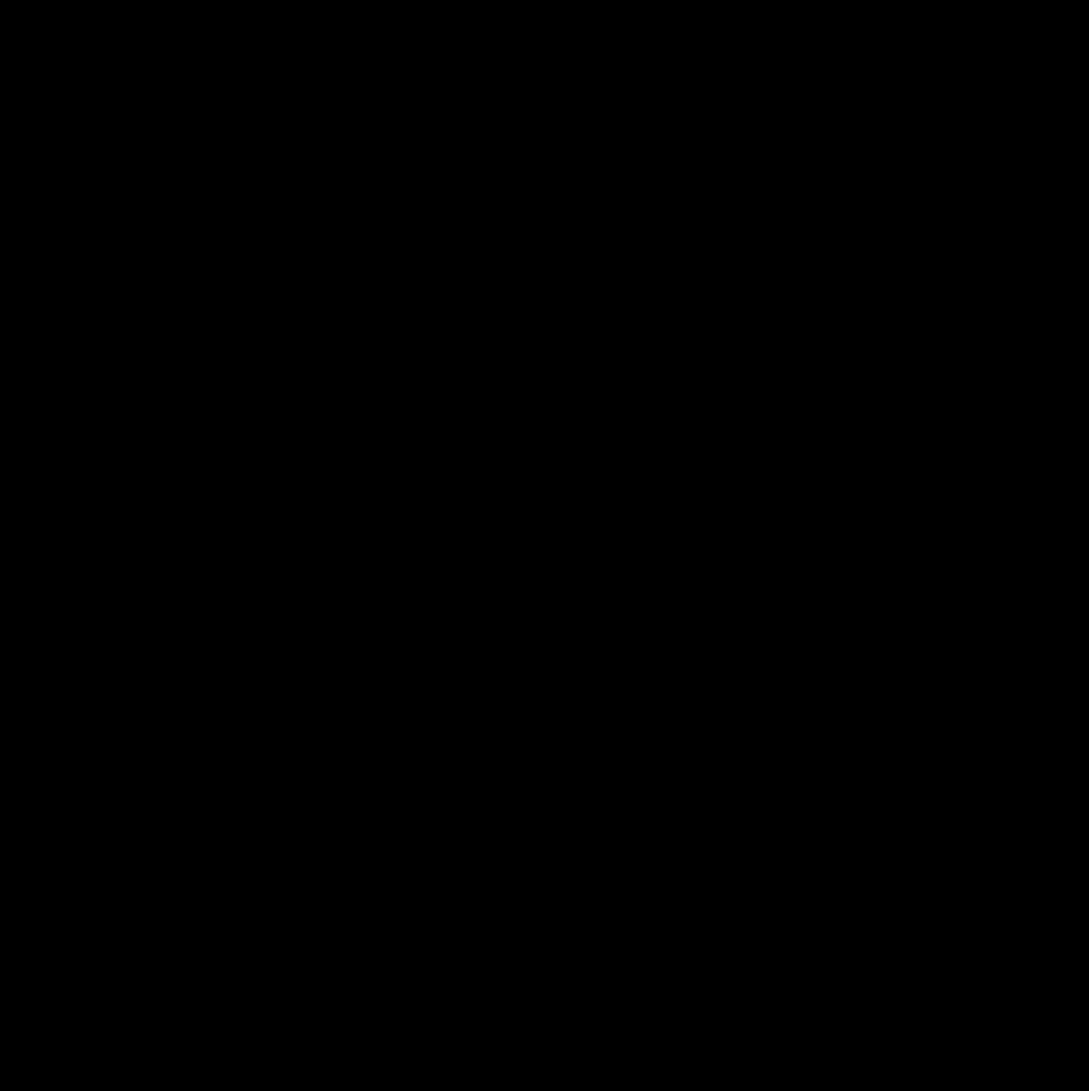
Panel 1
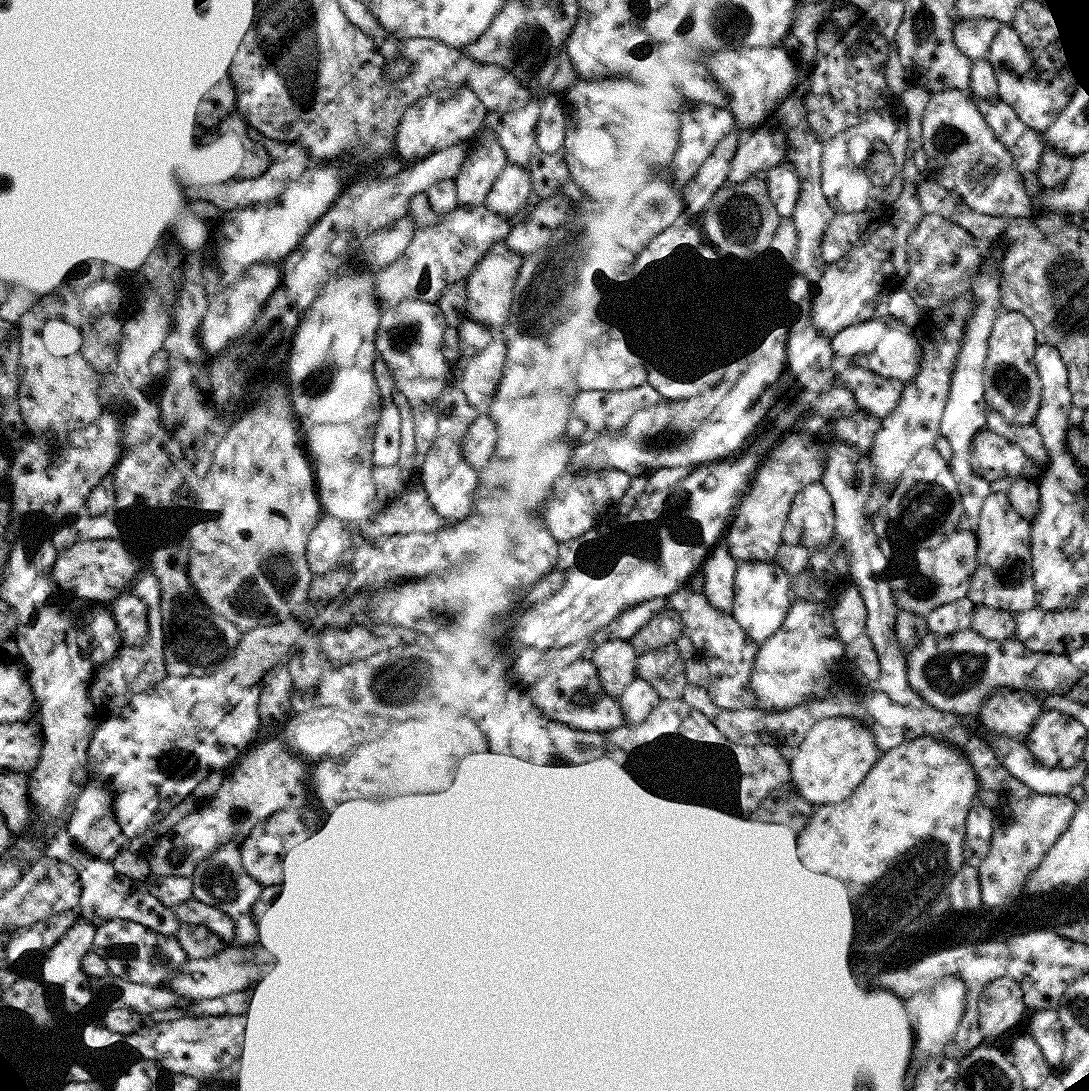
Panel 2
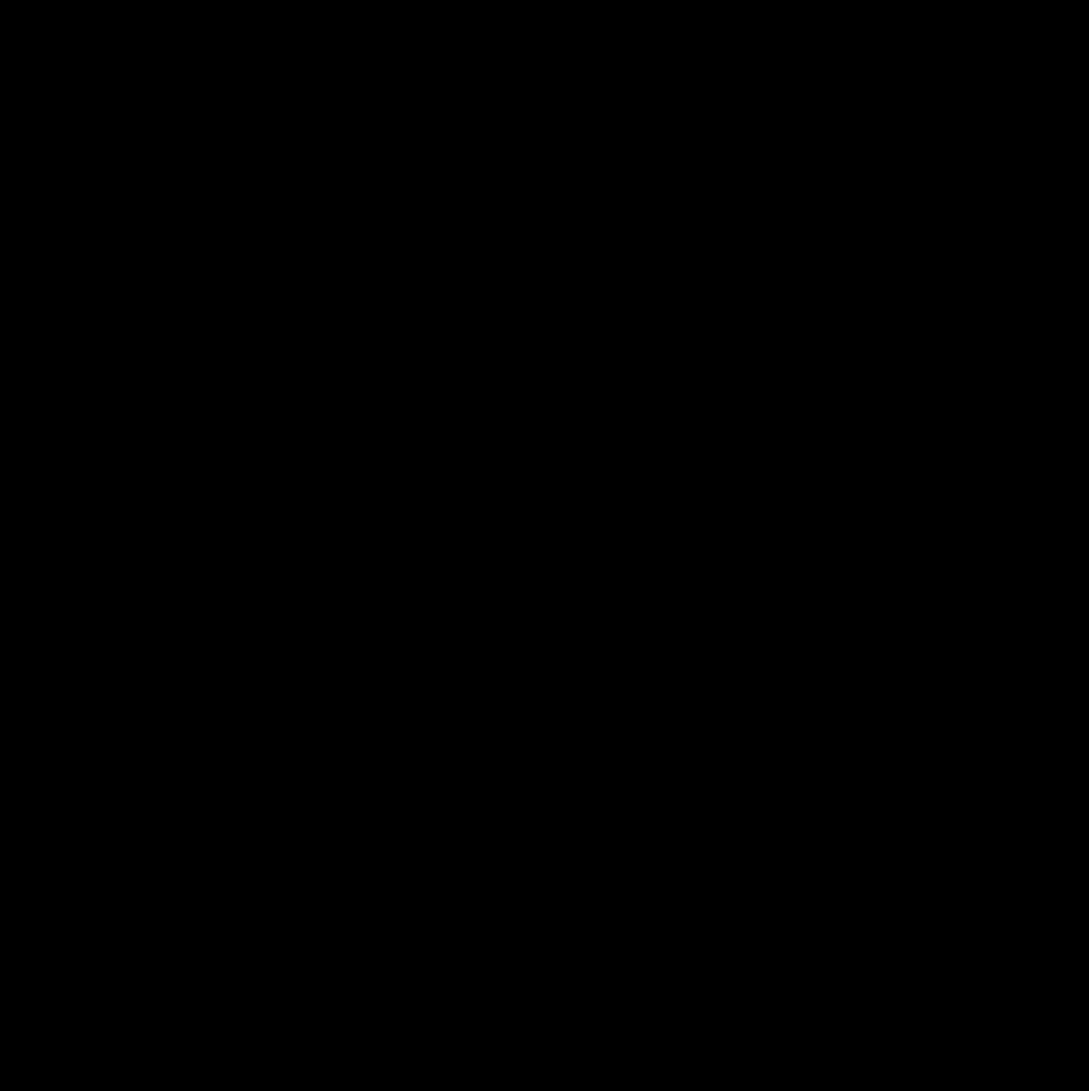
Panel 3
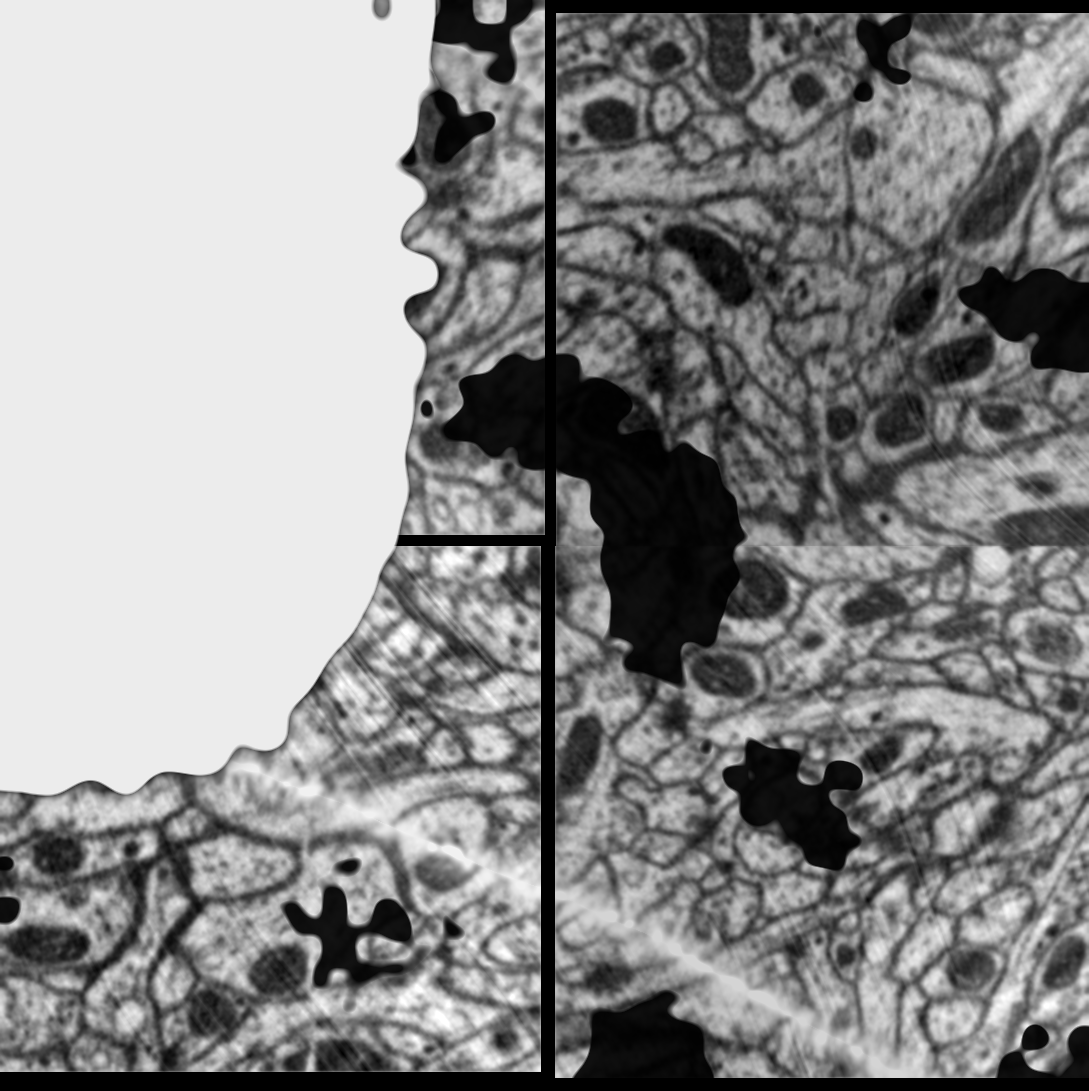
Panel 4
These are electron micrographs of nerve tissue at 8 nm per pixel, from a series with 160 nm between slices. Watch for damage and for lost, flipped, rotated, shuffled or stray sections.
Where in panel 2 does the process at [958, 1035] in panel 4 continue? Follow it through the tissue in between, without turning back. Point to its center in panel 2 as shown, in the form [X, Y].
[853, 290]

